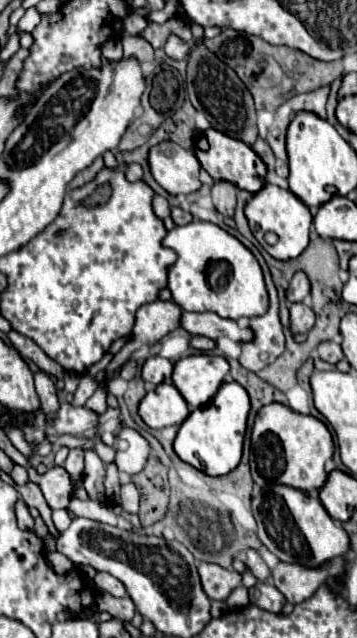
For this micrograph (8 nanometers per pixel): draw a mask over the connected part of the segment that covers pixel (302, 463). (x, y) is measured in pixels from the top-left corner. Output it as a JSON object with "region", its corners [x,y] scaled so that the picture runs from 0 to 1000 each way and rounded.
{"region":[[[756,630],[723,643],[700,687],[700,730],[711,755],[728,759],[728,752],[762,752],[840,765],[846,771],[896,768],[908,762],[919,749],[908,727],[936,712],[936,693],[902,658],[863,649],[835,649],[784,630]]]}

